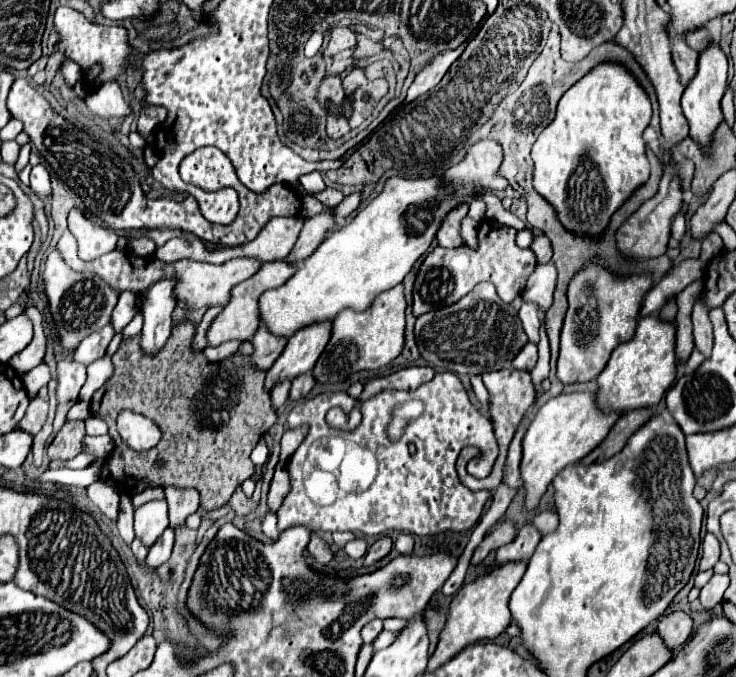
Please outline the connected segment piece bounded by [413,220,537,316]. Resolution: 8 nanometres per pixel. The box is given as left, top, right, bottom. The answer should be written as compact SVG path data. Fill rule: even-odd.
M487 220L487 224L481 224L481 230L479 230L479 250L477 252L471 250L469 246L461 246L455 250L435 248L433 252L429 252L415 280L413 314L421 316L429 310L451 306L459 302L465 294L469 294L483 280L493 282L501 300L511 304L523 292L525 282L537 264L535 254L529 248L519 248L515 244L515 236L517 236L515 228L499 226L497 222Z

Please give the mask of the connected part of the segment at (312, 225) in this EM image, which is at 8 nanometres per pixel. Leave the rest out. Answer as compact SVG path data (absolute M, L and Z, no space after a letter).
M325 210L321 214L307 218L295 248L287 256L287 262L297 264L297 262L303 262L305 258L309 258L317 250L317 246L325 240L327 232L331 232L335 228L335 224L337 224L337 216L333 210Z

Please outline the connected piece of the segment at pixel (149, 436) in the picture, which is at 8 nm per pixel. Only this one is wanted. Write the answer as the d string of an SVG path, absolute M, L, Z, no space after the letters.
M123 410L117 418L117 430L121 434L121 438L135 450L149 450L153 446L157 446L157 442L161 440L161 430L159 426L137 412L131 410Z

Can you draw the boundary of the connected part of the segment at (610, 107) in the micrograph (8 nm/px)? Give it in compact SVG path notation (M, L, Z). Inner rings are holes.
M613 62L599 64L569 88L559 100L555 120L539 134L531 158L535 162L533 188L553 204L553 210L571 234L579 238L601 238L609 228L611 216L631 198L631 194L649 180L649 160L645 156L643 130L651 122L651 102L637 80Z

